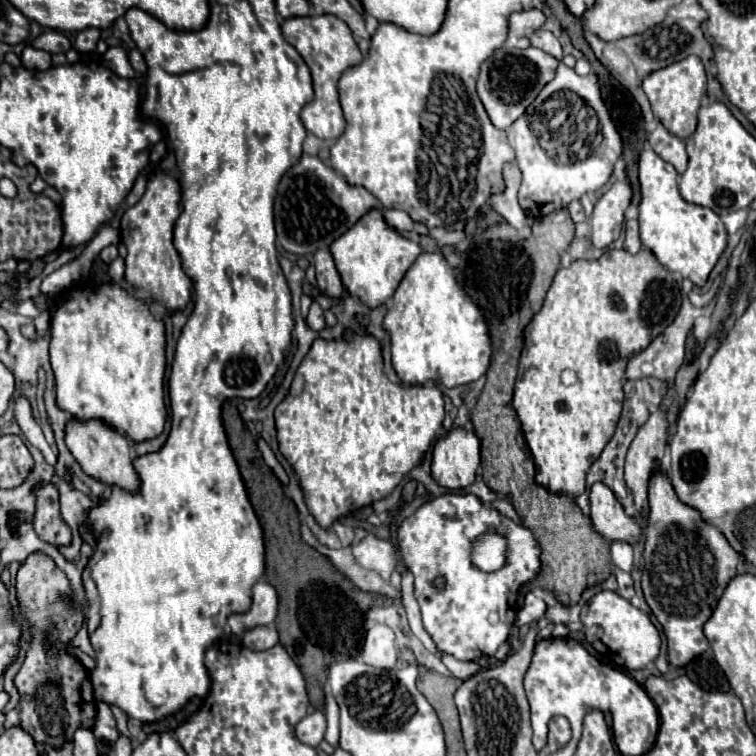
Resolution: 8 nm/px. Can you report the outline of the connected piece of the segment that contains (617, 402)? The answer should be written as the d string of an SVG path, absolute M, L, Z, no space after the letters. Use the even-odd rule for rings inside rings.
M613 248L597 260L575 260L571 266L559 268L541 310L525 328L525 348L513 394L513 406L535 462L535 480L549 492L579 496L585 490L587 470L611 440L621 414L621 380L629 356L647 348L673 322L679 306L677 284L649 248L641 248L637 254ZM565 370L577 374L575 384L561 382Z

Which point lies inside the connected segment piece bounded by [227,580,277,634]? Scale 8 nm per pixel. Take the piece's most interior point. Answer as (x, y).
(264, 609)

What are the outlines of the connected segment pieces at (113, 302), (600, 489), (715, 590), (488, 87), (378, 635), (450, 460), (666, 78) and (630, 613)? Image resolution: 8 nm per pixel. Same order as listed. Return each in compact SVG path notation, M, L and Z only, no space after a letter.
M109 282L85 288L81 294L67 294L67 300L51 316L51 368L55 372L57 404L69 414L87 420L99 418L121 428L131 440L155 438L165 426L165 324L155 320L151 306L125 288Z
M601 482L591 486L591 522L595 530L605 536L605 540L623 540L629 544L639 542L641 528L639 524L625 514L619 500L613 496L613 490Z
M653 476L653 484L649 484L649 506L641 586L653 616L667 636L669 664L683 668L709 646L703 626L711 618L727 584L737 576L739 554L717 528L707 524L697 510L677 498L665 476Z
M505 46L495 50L483 62L481 74L477 80L479 98L487 110L493 126L499 130L509 128L527 110L527 106L537 98L537 94L543 90L543 86L553 80L557 66L559 66L559 60L555 56L549 56L547 52L533 48L533 46L529 46L527 50L505 48Z
M375 624L363 642L361 650L363 662L377 666L377 668L393 668L397 662L397 648L395 648L395 634L385 624Z
M463 426L451 428L433 448L433 478L449 488L467 488L479 468L479 438Z
M687 56L683 60L679 60L677 64L669 64L661 70L651 72L645 80L643 80L643 90L651 102L653 114L663 122L663 126L679 136L679 138L689 138L695 128L697 128L697 110L701 106L701 98L707 92L707 76L705 76L705 68L699 56Z
M603 590L593 596L593 600L587 604L587 610L583 612L583 624L585 624L585 636L591 642L591 646L609 662L623 666L627 670L645 668L649 662L653 662L659 656L661 638L653 622L647 614L643 614L639 608L631 606L629 600L621 598L617 592Z

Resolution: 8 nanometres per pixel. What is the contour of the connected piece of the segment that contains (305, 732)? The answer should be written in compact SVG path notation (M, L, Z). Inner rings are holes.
M315 710L313 714L305 716L305 718L297 724L295 732L297 732L297 738L299 738L303 744L309 744L309 746L317 748L319 742L323 740L323 736L325 736L325 726L327 726L327 720L325 720L323 710Z

